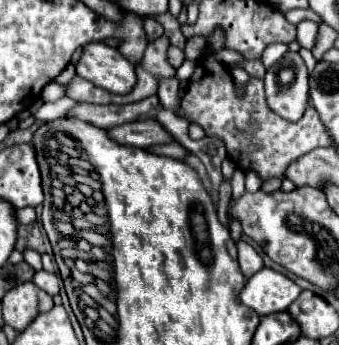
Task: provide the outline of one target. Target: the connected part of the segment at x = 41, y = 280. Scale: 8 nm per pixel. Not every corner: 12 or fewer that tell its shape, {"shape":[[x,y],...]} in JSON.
{"shape":[[37,271],[33,283],[49,295],[59,293],[59,279],[55,273]]}

